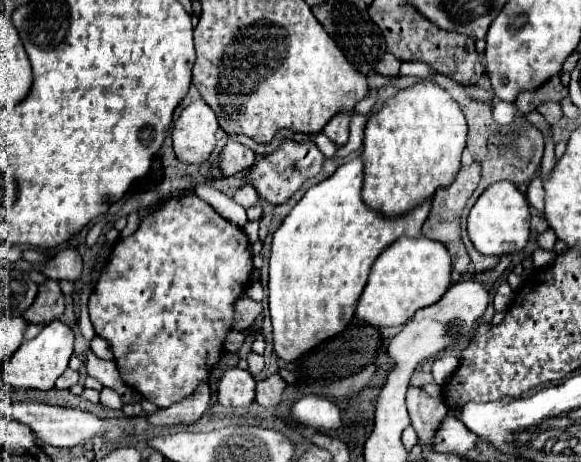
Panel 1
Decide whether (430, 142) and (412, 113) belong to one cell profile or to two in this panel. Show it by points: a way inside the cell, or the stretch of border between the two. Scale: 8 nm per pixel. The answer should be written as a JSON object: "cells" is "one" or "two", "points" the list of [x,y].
{"cells":"one","points":[[429,125],[414,124]]}

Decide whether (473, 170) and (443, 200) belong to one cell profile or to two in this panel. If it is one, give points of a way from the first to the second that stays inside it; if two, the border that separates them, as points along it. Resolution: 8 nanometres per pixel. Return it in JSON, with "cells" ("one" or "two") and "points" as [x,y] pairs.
{"cells":"one","points":[[455,187]]}

